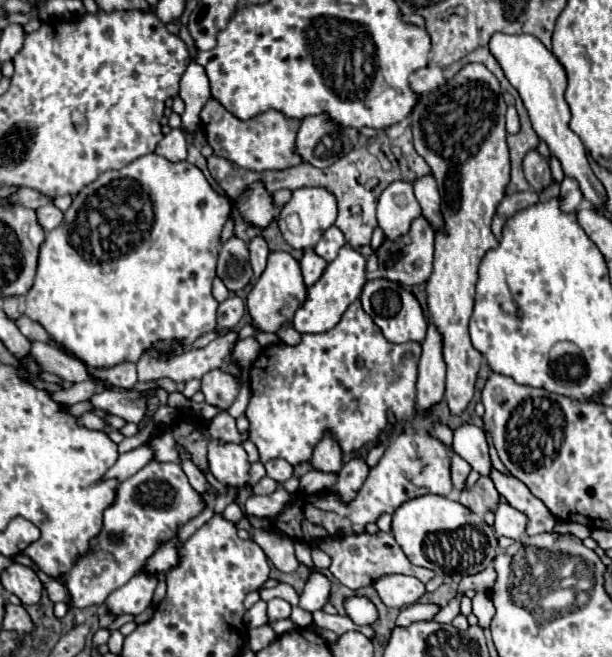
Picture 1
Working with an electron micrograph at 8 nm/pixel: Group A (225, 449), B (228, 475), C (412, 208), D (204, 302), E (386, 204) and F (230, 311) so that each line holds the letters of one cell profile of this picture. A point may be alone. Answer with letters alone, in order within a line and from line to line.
A B
C E
D
F

